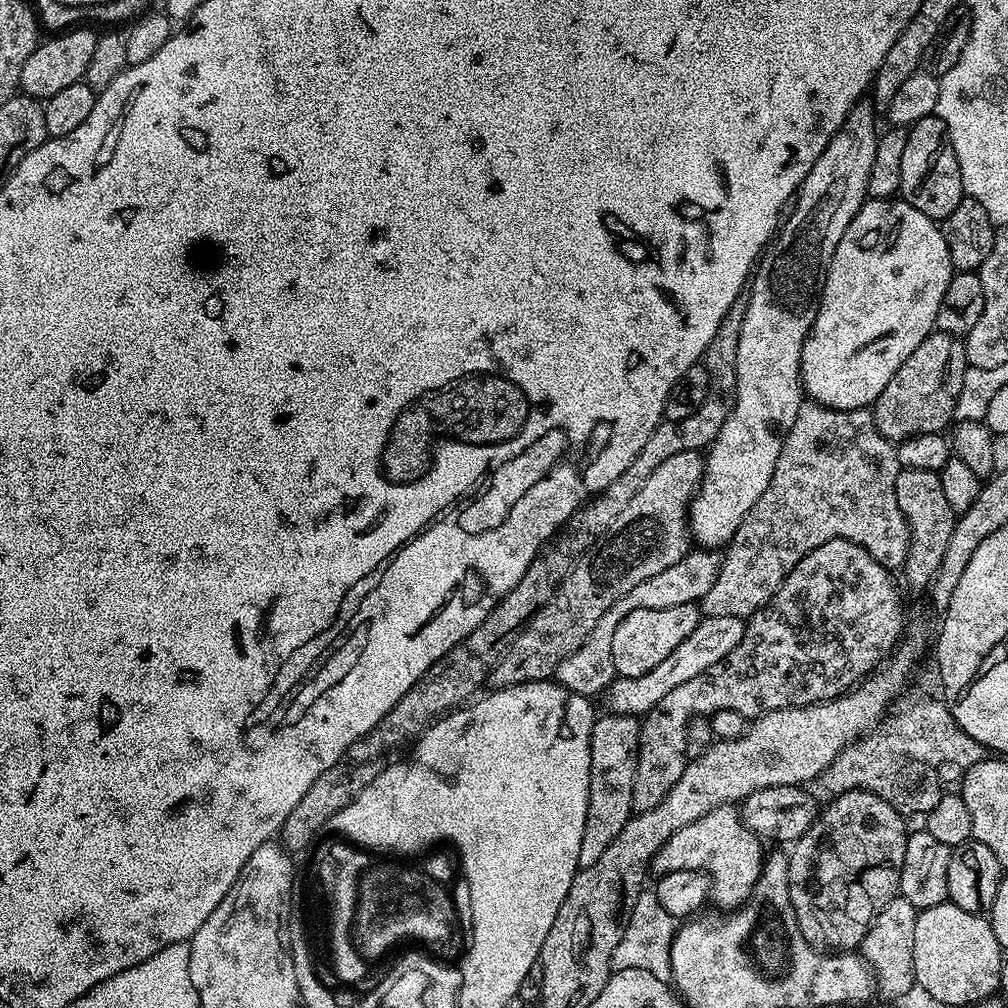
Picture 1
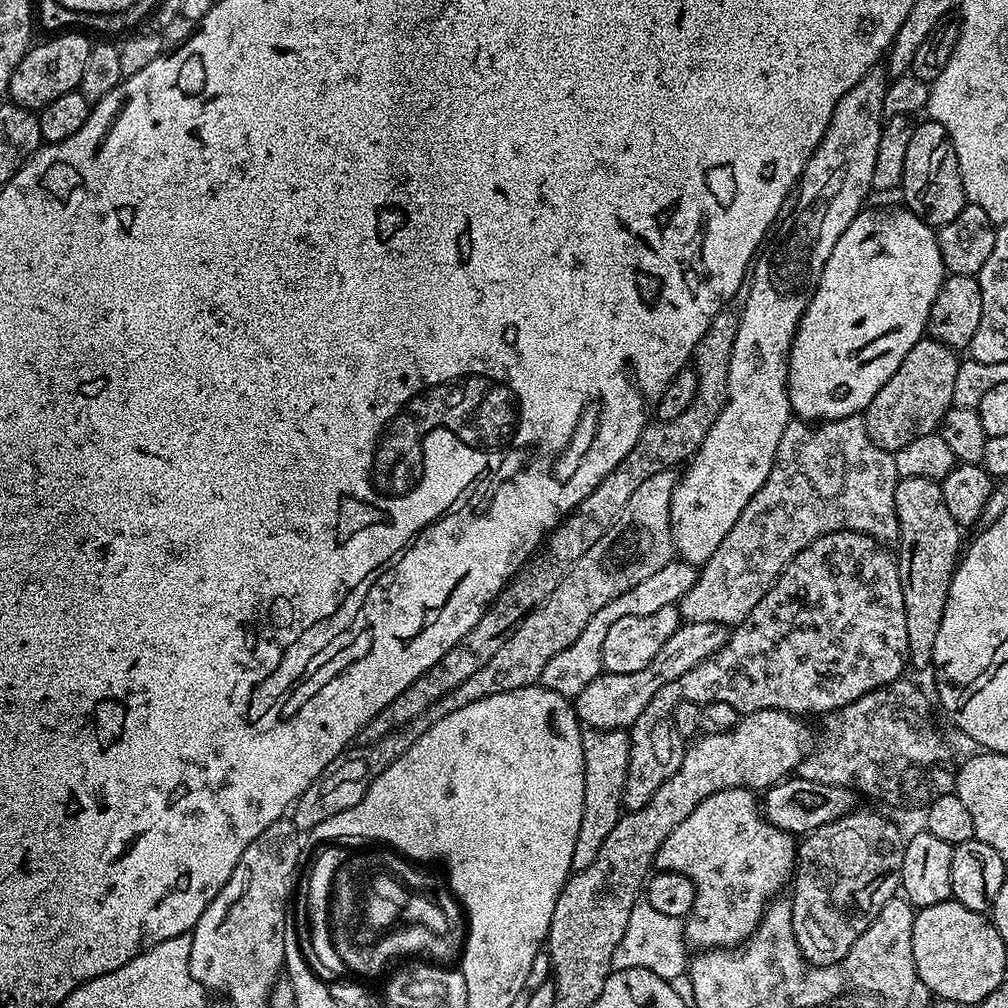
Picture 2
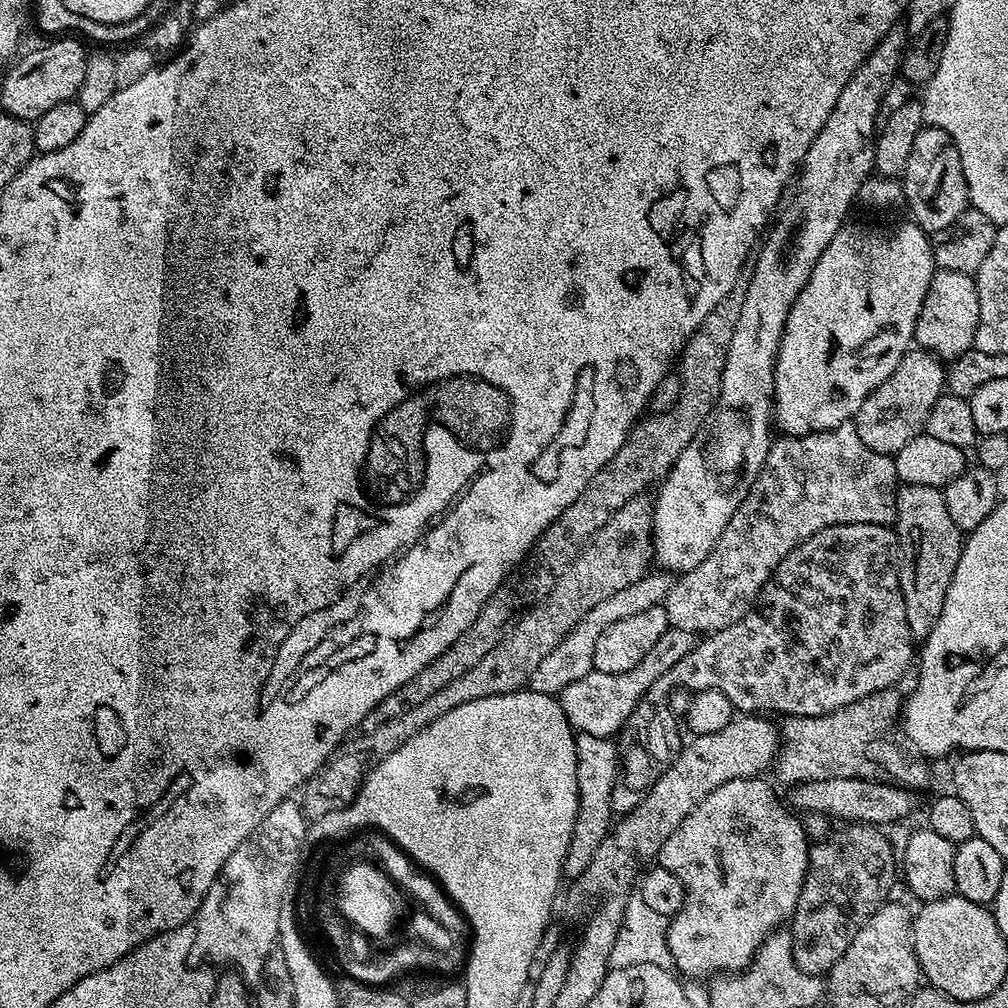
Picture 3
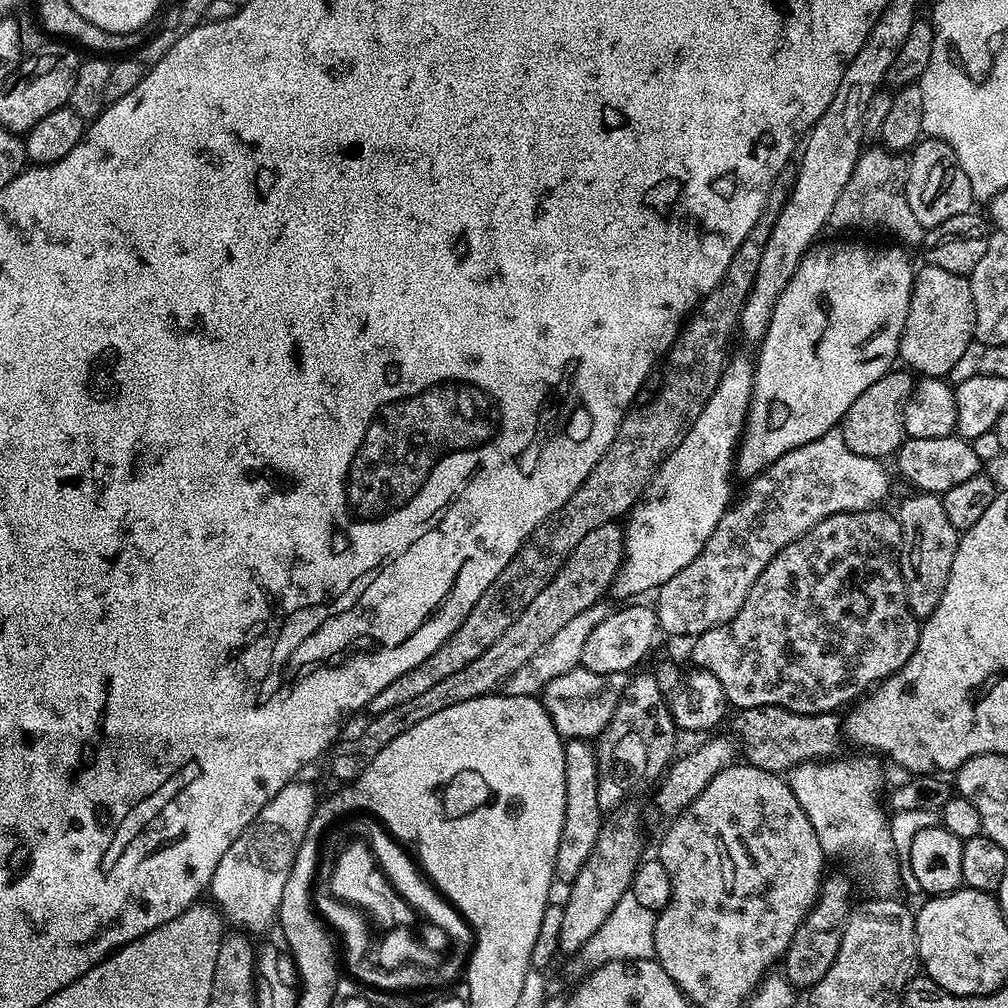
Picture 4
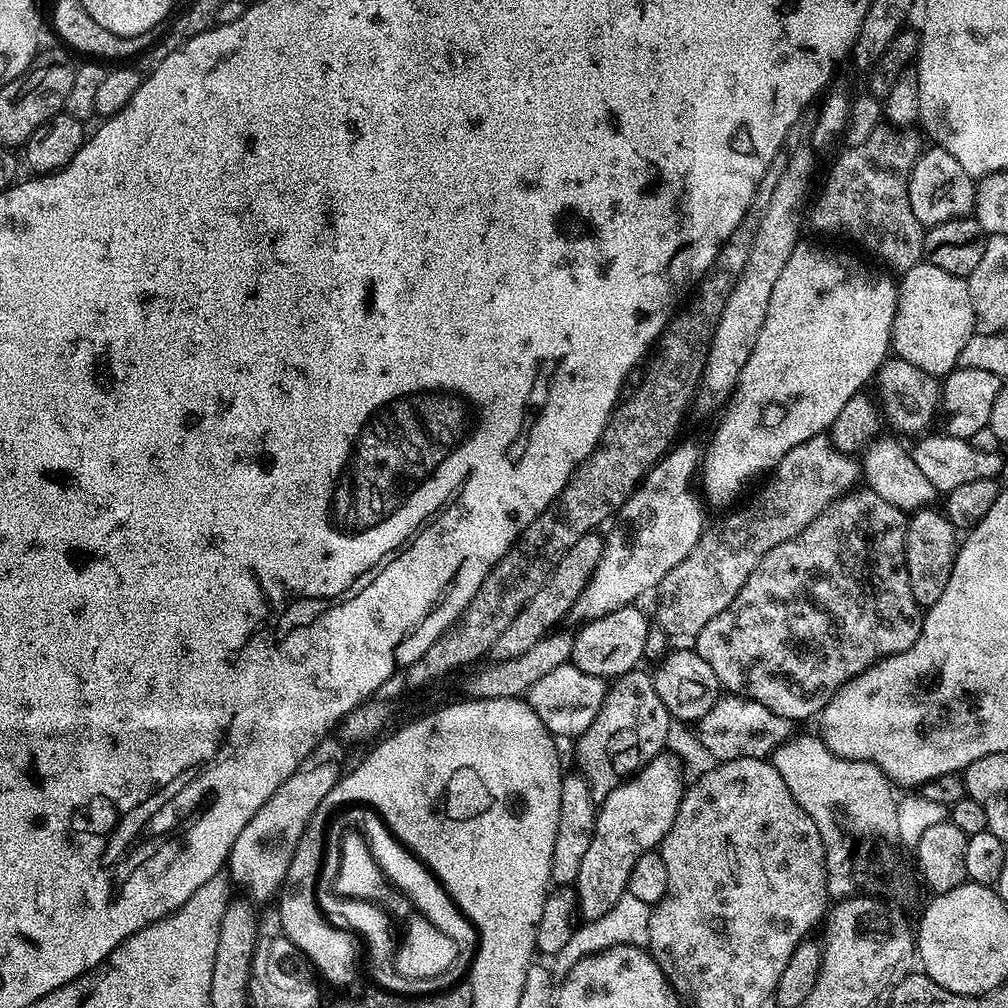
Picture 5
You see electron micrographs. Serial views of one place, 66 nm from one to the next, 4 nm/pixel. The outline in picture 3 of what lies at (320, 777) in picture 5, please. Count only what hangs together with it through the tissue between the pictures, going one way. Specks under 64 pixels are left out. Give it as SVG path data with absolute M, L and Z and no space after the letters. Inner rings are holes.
M289 798L278 802L262 822L258 822L255 830L246 837L242 846L226 858L220 871L220 877L213 882L206 898L200 904L200 911L194 917L196 941L192 947L192 955L197 961L213 960L216 964L224 964L229 969L240 973L241 978L255 985L264 975L264 967L268 955L277 951L280 939L280 911L282 902L289 895L298 875L301 859L306 851L304 839L308 837L310 821L295 799Z

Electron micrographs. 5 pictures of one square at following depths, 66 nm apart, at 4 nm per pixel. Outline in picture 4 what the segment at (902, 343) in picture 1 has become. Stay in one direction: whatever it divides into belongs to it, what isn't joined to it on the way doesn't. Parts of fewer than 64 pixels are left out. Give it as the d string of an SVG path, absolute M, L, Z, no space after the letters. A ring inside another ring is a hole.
M832 240L829 244L824 243L820 242L809 248L802 258L794 278L790 278L786 290L782 292L776 303L770 326L763 340L759 341L760 354L756 354L754 358L755 376L752 383L752 405L748 408L748 422L744 425L744 435L734 465L735 471L739 475L741 472L745 478L757 476L769 464L782 458L782 454L786 454L798 446L806 446L806 442L814 442L818 438L822 438L822 434L833 431L843 421L846 410L850 410L850 406L854 406L854 398L858 398L858 394L862 394L862 390L874 386L874 382L878 382L878 378L882 378L886 373L893 371L895 364L892 363L897 363L902 330L906 326L906 316L910 310L912 284L916 281L916 272L914 267L912 268L912 260L904 253L907 251L900 246L884 249L867 248L864 244L851 244L848 240Z

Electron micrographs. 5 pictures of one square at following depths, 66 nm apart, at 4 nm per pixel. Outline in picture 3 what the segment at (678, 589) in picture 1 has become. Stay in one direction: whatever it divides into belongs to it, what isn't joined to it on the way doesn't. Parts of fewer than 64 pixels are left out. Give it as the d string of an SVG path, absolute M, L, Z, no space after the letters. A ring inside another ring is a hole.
M663 571L655 572L626 586L626 590L618 590L618 594L613 594L611 598L598 602L598 606L593 606L586 613L586 618L582 618L582 622L578 622L578 626L574 626L574 630L570 630L570 634L566 634L566 638L562 638L562 642L558 642L558 646L554 646L554 650L550 650L546 658L542 658L542 662L538 662L538 670L530 674L527 687L538 694L556 696L562 690L566 690L570 682L578 682L578 678L586 678L586 674L593 672L594 646L598 646L598 638L602 638L602 634L610 625L622 618L630 618L630 614L642 614L642 610L663 605L674 580L671 575Z

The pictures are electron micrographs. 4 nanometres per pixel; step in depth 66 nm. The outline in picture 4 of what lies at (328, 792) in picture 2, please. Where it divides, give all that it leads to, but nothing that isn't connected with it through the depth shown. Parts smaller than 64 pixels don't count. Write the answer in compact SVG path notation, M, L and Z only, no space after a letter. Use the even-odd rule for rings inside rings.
M613 522L598 526L598 530L590 530L590 534L586 534L586 538L582 538L582 542L574 546L546 590L542 590L542 594L538 594L538 598L534 598L534 602L530 602L530 606L526 606L526 610L522 610L522 614L514 618L510 630L506 630L506 634L502 634L502 638L498 638L498 642L494 642L494 646L490 646L486 654L478 654L478 658L474 658L470 666L442 678L442 682L437 682L431 690L410 698L410 702L402 702L402 706L394 706L394 710L372 716L365 723L359 738L341 739L330 752L333 778L344 780L340 782L358 779L362 770L366 770L366 766L370 766L370 762L378 758L378 750L394 742L398 734L406 734L410 726L418 726L418 722L431 718L449 706L458 706L458 702L470 702L479 696L493 695L512 677L514 670L522 670L522 666L526 666L526 662L530 662L530 658L534 658L534 654L538 654L538 650L542 650L542 646L546 646L546 642L550 642L550 638L554 638L554 634L558 634L558 630L562 630L562 626L570 622L570 618L582 614L586 606L601 603L605 599L604 595L609 595L623 563L624 528Z

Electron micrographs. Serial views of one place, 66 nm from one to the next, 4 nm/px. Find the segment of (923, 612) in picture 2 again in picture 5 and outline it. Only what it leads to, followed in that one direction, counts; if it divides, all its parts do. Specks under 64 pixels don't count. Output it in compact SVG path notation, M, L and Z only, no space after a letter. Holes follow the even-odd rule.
M932 506L917 508L908 516L906 530L906 570L910 574L910 594L914 594L914 602L918 602L924 610L942 598L946 582L950 582L950 574L954 570L958 547L958 529L943 511L936 509L935 512L934 509Z

